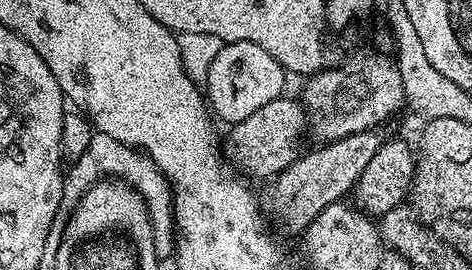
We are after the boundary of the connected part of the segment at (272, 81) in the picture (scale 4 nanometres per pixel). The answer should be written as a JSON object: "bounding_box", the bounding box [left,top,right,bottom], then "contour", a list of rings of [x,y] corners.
{"bounding_box":[204,42,287,125],"contour":[[[252,42],[223,43],[220,54],[216,54],[212,66],[204,81],[204,96],[212,109],[213,115],[227,120],[227,125],[242,123],[248,114],[252,114],[260,106],[268,106],[268,102],[277,100],[287,91],[285,68],[268,54],[268,50],[260,50],[260,46],[252,46]]]}

